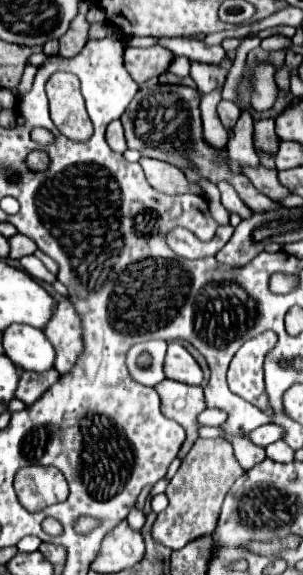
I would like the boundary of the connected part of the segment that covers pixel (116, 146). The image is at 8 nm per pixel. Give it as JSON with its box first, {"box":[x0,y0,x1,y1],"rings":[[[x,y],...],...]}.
{"box":[106,120,128,152],"rings":[[[114,120],[108,124],[108,130],[106,130],[106,140],[110,144],[110,148],[114,152],[126,152],[128,146],[126,146],[126,140],[124,140],[124,130],[122,130],[122,124],[120,120]]]}

